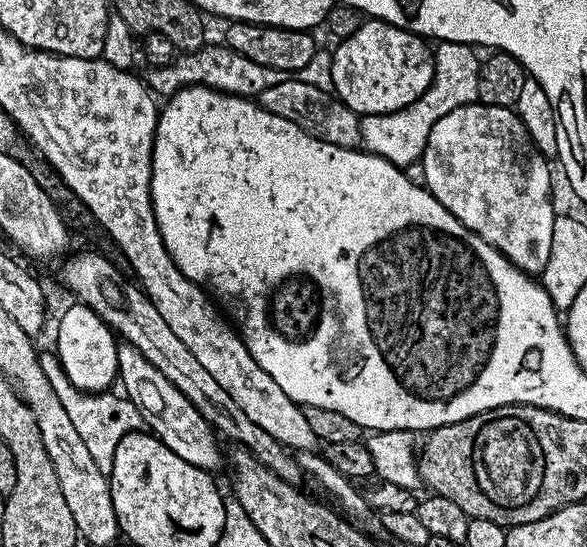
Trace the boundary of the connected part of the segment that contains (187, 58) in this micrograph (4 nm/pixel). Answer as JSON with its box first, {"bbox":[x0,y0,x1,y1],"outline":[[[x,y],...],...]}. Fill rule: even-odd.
{"bbox":[145,45,285,97],"outline":[[[205,45],[199,51],[180,54],[170,67],[153,67],[146,73],[148,75],[145,75],[145,82],[148,88],[159,97],[176,95],[186,87],[201,86],[212,87],[214,91],[223,91],[226,95],[257,97],[262,91],[269,89],[269,85],[277,85],[277,81],[285,77],[284,72],[257,65],[257,61],[249,61],[249,57],[241,57],[241,53],[225,45]]]}

